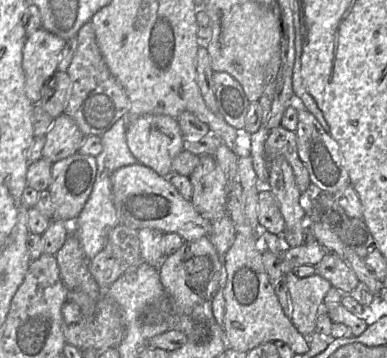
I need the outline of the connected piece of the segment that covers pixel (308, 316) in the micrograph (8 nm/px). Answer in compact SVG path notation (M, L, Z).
M288 271L285 276L291 298L291 321L308 338L316 331L317 316L324 309L324 298L332 284L317 273L297 277Z

